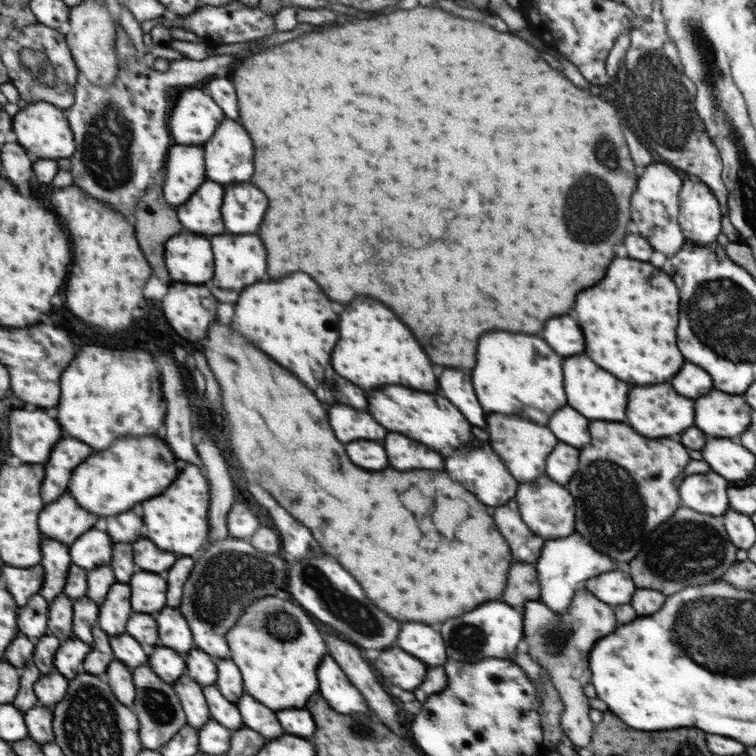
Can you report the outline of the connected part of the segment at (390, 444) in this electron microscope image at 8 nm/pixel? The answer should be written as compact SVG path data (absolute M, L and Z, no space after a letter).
M390 432L384 440L386 452L390 452L390 464L396 470L410 470L410 468L444 468L442 456L416 440L410 440L398 432Z

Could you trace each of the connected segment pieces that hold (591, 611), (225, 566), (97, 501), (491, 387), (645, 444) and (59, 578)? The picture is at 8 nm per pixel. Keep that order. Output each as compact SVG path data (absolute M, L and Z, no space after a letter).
M580 588L572 595L570 606L558 614L542 601L526 601L522 606L525 616L525 635L522 649L547 672L564 703L560 718L563 734L579 748L591 745L594 723L589 718L590 705L585 687L590 684L588 660L596 640L608 636L616 628L614 612L608 604L600 602L588 589Z
M226 538L212 544L186 583L183 605L180 607L192 625L197 646L208 652L215 661L231 658L229 630L238 622L246 606L286 588L286 570L288 564L280 558L280 554L264 554L248 540Z
M126 436L114 444L114 448L102 450L78 468L69 490L79 503L98 514L114 516L136 508L136 502L144 502L164 494L178 480L178 456L166 440L156 436Z
M490 332L484 334L482 344L478 344L474 388L478 388L486 412L516 414L534 420L536 424L548 424L550 416L566 406L562 380L562 358L548 341L514 332Z
M594 420L590 434L592 442L582 448L578 472L566 485L580 502L576 504L576 532L588 538L598 552L628 562L638 554L650 532L677 512L680 494L674 478L684 472L690 456L680 442L650 440L618 422Z
M46 538L46 560L42 562L48 566L48 576L41 592L50 602L56 600L68 584L72 568L72 554L70 545L62 544L61 541Z

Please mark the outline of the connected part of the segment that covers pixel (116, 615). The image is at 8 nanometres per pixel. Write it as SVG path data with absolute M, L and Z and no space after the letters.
M115 584L102 606L102 627L111 637L124 635L134 612L132 586Z

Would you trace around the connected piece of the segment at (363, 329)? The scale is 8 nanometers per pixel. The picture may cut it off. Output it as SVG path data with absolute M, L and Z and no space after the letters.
M374 298L352 300L340 314L340 340L332 352L332 366L362 390L374 390L384 384L406 384L406 388L422 390L436 390L438 386L432 362L408 326Z

